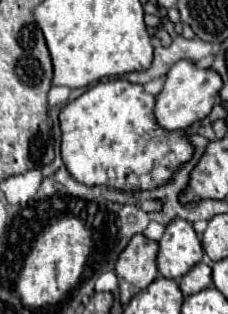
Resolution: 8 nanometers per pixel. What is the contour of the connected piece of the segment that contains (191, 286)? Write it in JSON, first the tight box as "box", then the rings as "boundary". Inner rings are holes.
{"box":[180,264,212,296],"boundary":[[[196,264],[188,274],[180,278],[180,290],[184,296],[196,294],[208,286],[212,286],[212,270],[206,264]]]}

